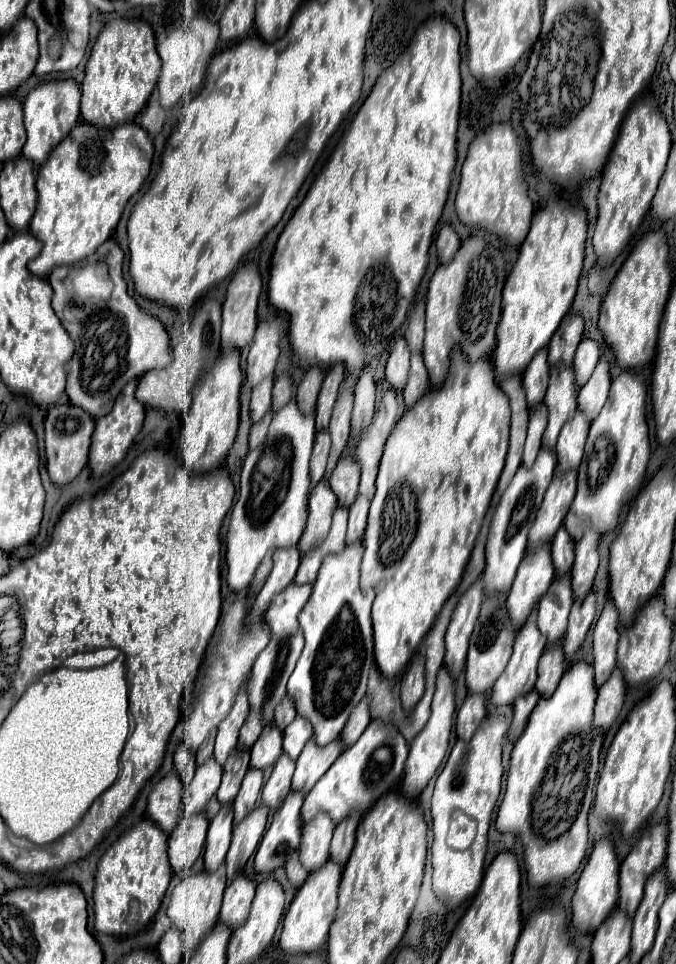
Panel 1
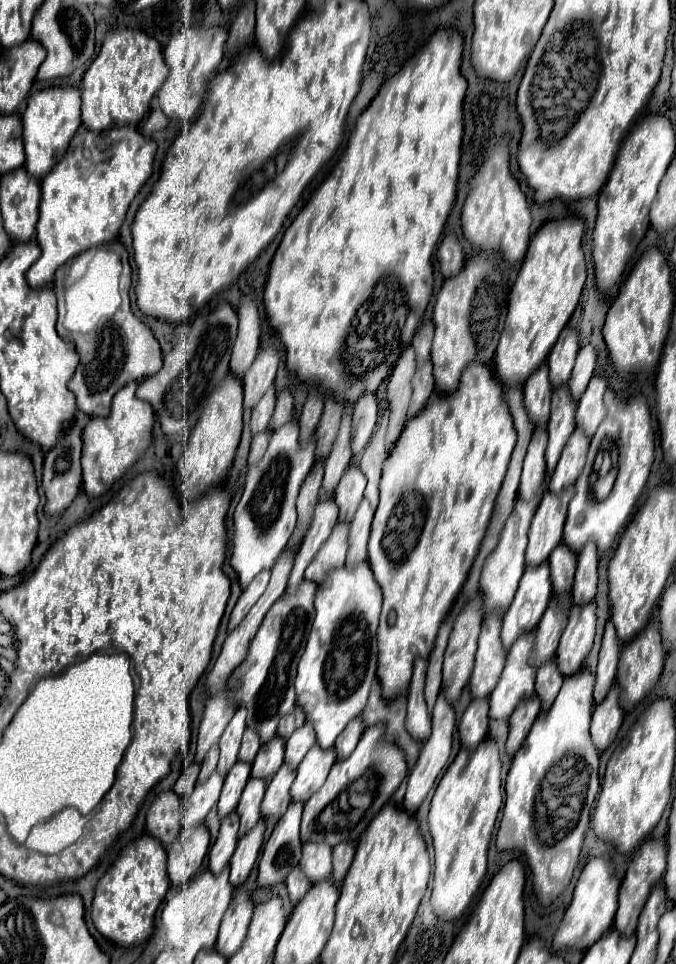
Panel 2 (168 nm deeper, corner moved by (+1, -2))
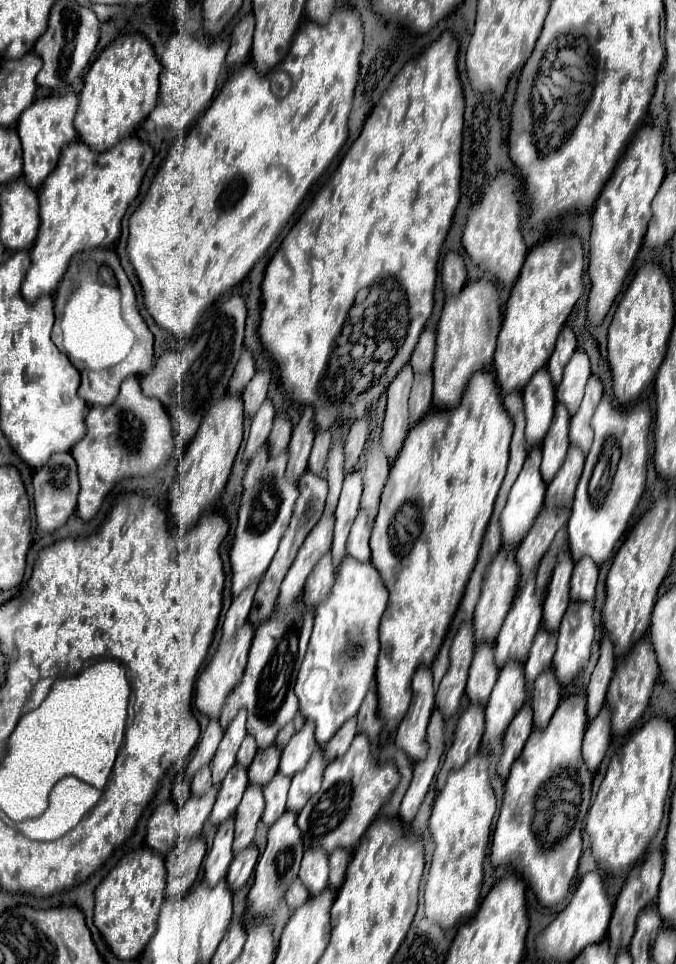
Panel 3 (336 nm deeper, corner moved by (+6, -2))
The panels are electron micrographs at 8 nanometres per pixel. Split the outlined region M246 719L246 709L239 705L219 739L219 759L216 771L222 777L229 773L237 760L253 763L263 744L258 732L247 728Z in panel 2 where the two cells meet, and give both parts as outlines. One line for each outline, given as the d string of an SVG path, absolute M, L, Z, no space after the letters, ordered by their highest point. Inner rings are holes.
M239 705L235 715L231 717L230 723L228 723L219 739L219 759L216 771L222 777L229 773L230 768L238 760L244 730L247 729L246 719L246 709Z
M252 728L245 729L240 744L238 760L245 761L245 763L253 763L262 744L263 741L260 740L256 730Z

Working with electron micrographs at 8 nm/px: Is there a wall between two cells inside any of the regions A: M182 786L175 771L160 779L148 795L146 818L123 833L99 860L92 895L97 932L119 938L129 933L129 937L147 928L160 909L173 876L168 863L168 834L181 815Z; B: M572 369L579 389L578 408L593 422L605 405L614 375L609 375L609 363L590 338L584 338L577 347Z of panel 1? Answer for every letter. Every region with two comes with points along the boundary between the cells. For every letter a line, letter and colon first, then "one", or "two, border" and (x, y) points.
A: two, border (146, 818), (148, 817), (167, 834)
B: two, border (602, 356), (597, 361), (590, 377), (578, 388)

